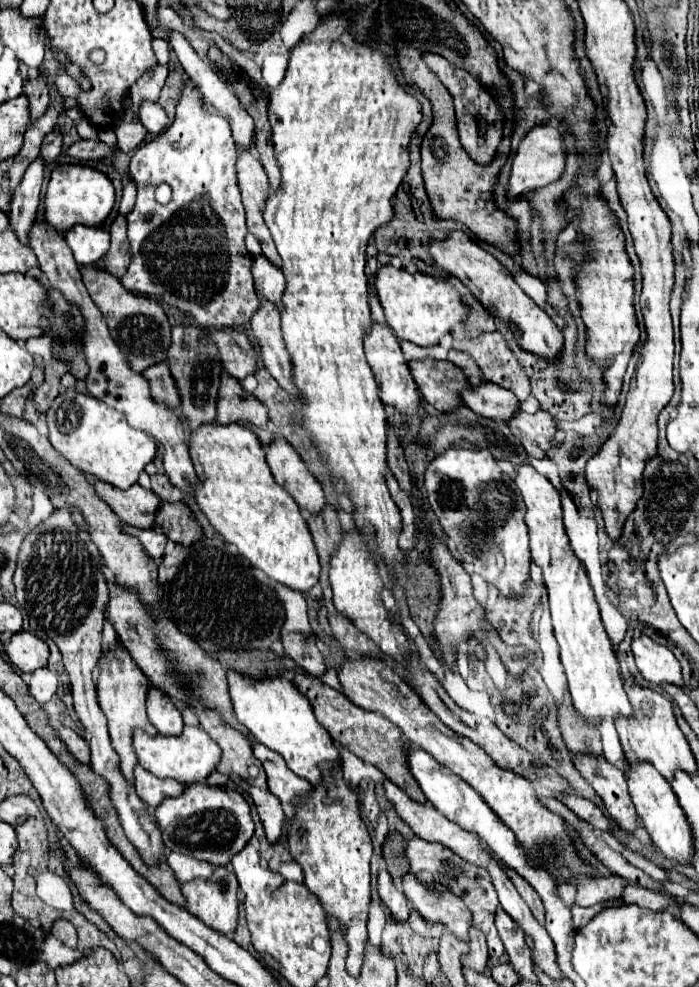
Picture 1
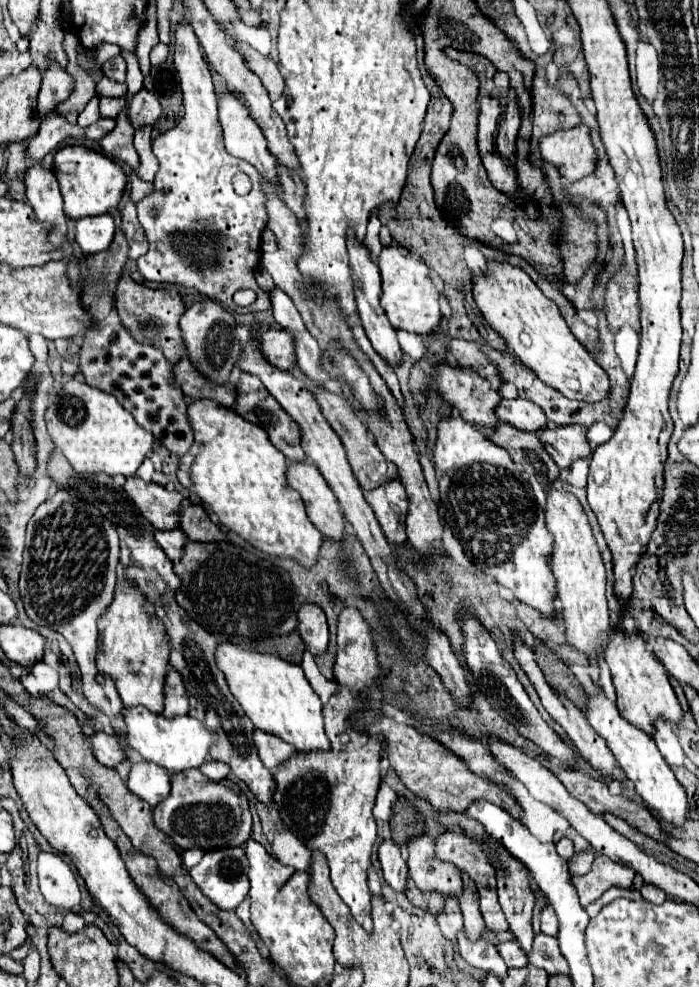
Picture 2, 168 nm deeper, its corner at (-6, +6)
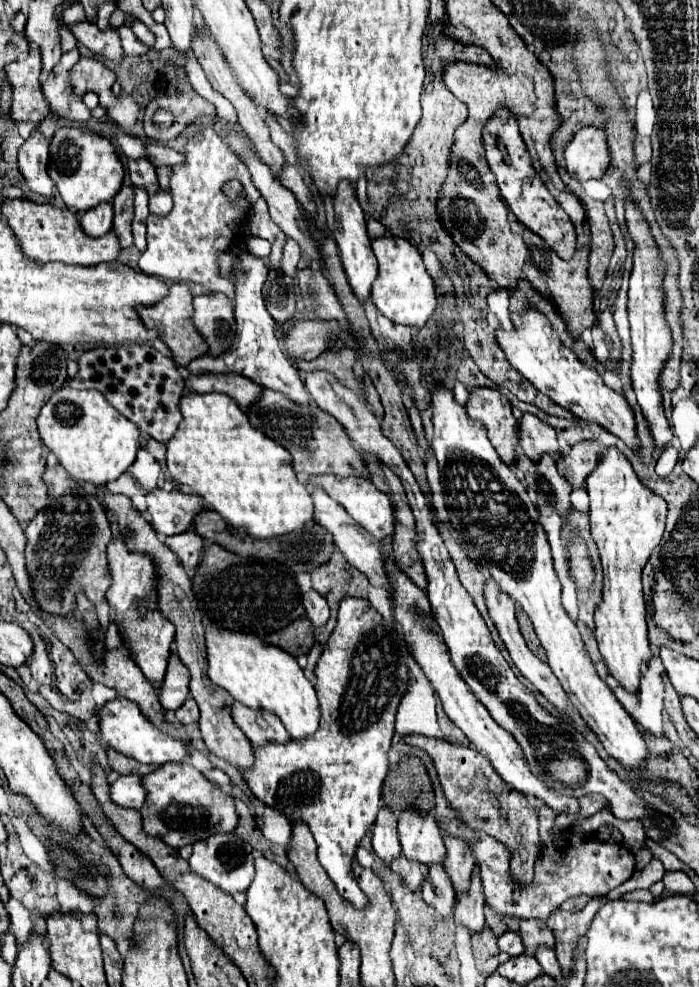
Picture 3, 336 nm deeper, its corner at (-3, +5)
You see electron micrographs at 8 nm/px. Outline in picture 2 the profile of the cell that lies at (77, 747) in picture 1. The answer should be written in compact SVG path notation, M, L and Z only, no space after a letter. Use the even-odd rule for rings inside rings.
M95 732L87 740L91 744L91 750L93 750L95 758L101 764L109 766L109 768L113 768L117 762L127 758L123 748L121 748L121 744L119 744L119 740L115 736L109 736L109 734L103 734L103 732Z

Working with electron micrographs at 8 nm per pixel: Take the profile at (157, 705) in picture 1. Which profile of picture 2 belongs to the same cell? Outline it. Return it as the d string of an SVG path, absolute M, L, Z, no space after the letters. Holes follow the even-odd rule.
M171 668L167 672L167 680L165 680L165 710L163 710L163 716L175 718L175 716L185 716L187 712L189 712L189 704L187 704L185 684L181 680L181 674Z

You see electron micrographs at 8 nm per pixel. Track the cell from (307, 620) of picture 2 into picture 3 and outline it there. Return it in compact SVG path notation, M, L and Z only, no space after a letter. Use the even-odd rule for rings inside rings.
M314 589L304 593L304 609L306 609L306 617L314 623L314 627L322 627L330 617L330 609L328 609L326 599Z

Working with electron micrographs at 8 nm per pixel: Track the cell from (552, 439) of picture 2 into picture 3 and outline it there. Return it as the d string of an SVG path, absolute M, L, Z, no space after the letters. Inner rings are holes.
M582 441L574 445L568 455L562 455L556 467L572 487L584 487L584 479L596 469L596 463L600 463L602 453L604 449L600 447L600 443Z

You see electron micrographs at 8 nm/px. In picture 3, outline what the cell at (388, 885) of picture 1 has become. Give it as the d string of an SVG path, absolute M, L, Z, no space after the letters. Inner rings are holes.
M382 807L374 825L372 825L372 845L376 855L390 865L390 861L402 855L402 847L396 833L396 813L388 807Z

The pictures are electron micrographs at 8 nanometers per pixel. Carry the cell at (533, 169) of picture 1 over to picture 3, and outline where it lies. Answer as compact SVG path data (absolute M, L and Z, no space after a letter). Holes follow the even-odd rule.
M582 127L564 149L566 169L570 177L588 181L602 179L610 167L610 151L606 133L600 127Z

